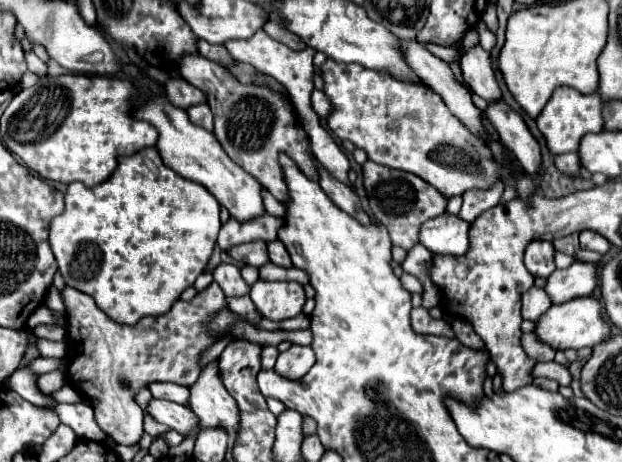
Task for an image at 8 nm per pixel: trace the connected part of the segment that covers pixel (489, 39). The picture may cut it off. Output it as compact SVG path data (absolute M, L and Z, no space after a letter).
M480 21L474 29L480 33L480 45L482 45L486 51L492 51L494 45L496 45L496 37L486 29L486 25L484 25L482 21Z

